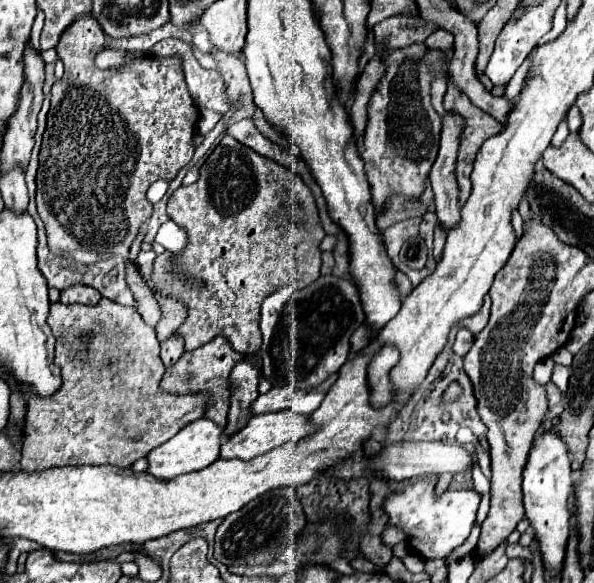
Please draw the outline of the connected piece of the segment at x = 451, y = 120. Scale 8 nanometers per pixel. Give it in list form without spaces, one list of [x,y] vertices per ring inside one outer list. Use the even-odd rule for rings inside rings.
[[[448,113],[442,121],[442,139],[440,153],[430,171],[430,183],[434,189],[436,215],[442,229],[452,229],[458,225],[460,207],[458,207],[458,183],[454,177],[454,165],[458,155],[458,141],[462,133],[462,119]]]

